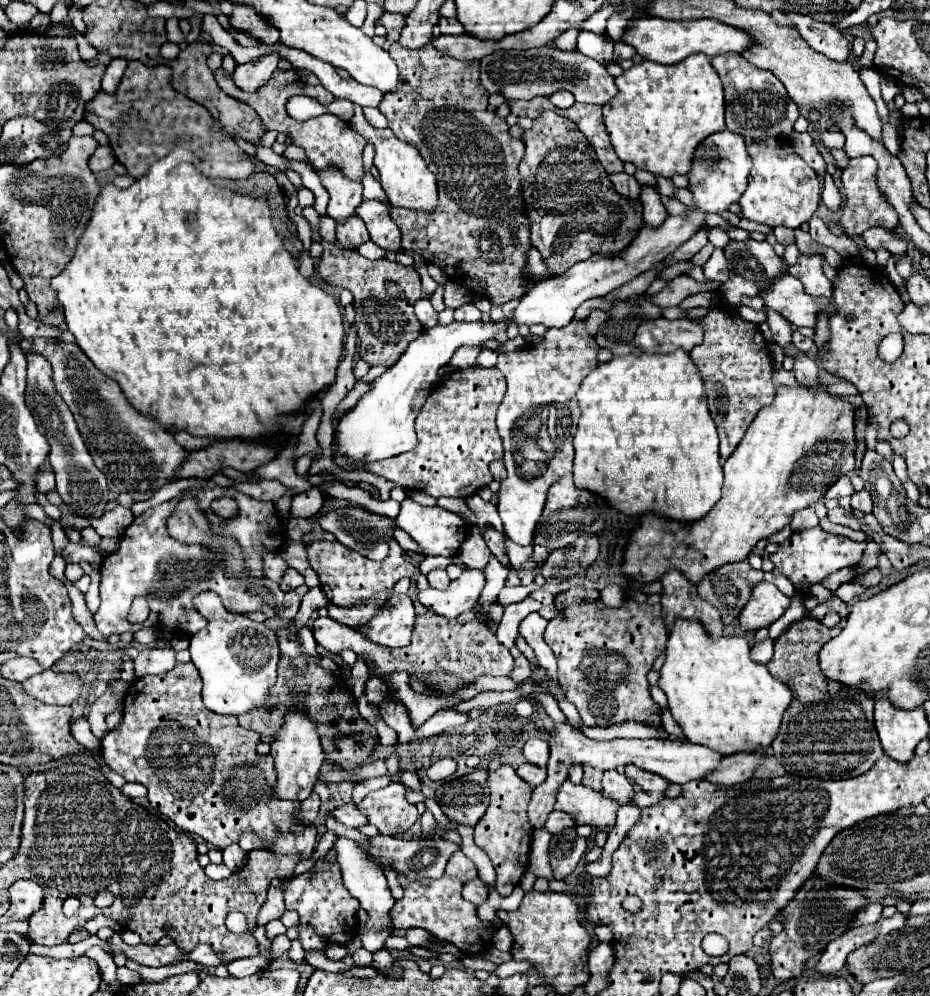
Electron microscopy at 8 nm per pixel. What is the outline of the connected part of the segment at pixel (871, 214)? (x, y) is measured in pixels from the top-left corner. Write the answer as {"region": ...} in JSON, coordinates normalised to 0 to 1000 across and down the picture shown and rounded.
{"region":[[[937,157],[926,159],[913,159],[911,169],[904,173],[904,193],[909,195],[909,205],[904,213],[902,227],[913,237],[924,237],[937,227],[947,227],[954,231],[962,231],[967,225],[965,213],[954,203],[952,195],[947,195],[947,189],[943,187],[943,163]]]}

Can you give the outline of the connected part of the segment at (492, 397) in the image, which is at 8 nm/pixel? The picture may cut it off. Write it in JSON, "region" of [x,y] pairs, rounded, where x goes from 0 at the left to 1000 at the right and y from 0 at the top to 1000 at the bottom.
{"region":[[[506,367],[498,371],[489,371],[483,376],[481,382],[474,382],[459,398],[457,406],[453,408],[453,414],[446,424],[448,432],[448,448],[442,454],[429,456],[427,460],[416,460],[410,464],[377,464],[371,460],[371,456],[365,456],[362,446],[356,446],[358,452],[358,464],[369,470],[369,472],[395,472],[403,478],[412,478],[425,488],[431,488],[435,492],[453,492],[466,500],[474,498],[494,498],[494,500],[504,500],[513,496],[519,488],[530,484],[530,478],[526,474],[526,466],[530,462],[537,462],[541,458],[541,446],[532,428],[532,416],[534,410],[541,402],[543,396],[543,378],[534,367],[530,369],[517,369],[517,367]]]}

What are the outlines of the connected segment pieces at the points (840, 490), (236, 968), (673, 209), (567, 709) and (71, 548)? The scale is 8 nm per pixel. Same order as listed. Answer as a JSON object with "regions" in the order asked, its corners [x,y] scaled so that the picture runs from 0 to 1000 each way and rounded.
{"regions":[[[[906,478],[906,480],[902,480],[902,482],[900,482],[891,492],[889,492],[887,500],[906,500],[906,498],[915,498],[917,494],[919,494],[919,492],[917,492],[913,480]]],[[[285,956],[285,958],[278,958],[278,960],[272,960],[272,962],[257,962],[253,964],[251,968],[244,968],[244,974],[246,978],[251,978],[253,982],[261,982],[266,978],[274,978],[276,974],[283,974],[291,964],[291,956]]],[[[711,197],[713,207],[717,209],[719,215],[737,215],[737,207],[728,201],[728,199],[719,199],[719,197]]],[[[605,701],[605,703],[600,703],[599,706],[612,723],[613,727],[616,730],[619,730],[619,727],[624,724],[623,716],[619,710],[614,705],[610,704],[609,701]]],[[[75,544],[66,554],[72,566],[74,565],[86,565],[87,562],[94,562],[96,566],[106,566],[111,562],[112,558],[102,552],[87,545]]]]}

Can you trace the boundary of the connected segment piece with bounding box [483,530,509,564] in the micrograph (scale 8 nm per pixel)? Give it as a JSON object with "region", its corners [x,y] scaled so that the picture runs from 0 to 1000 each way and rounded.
{"region":[[[524,532],[524,534],[519,536],[519,540],[522,540],[526,552],[534,558],[534,562],[537,562],[539,566],[547,566],[545,550],[543,550],[543,538],[541,538],[539,534],[534,534],[534,532]]]}

